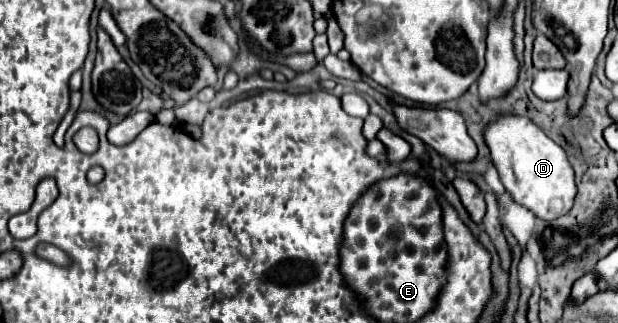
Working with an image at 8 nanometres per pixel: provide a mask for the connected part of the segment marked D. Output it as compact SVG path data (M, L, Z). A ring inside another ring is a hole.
M497 115L497 119L487 123L483 137L491 151L491 161L499 171L499 179L515 203L531 209L545 221L553 221L571 209L577 193L573 169L565 151L535 127L535 123L521 115Z

